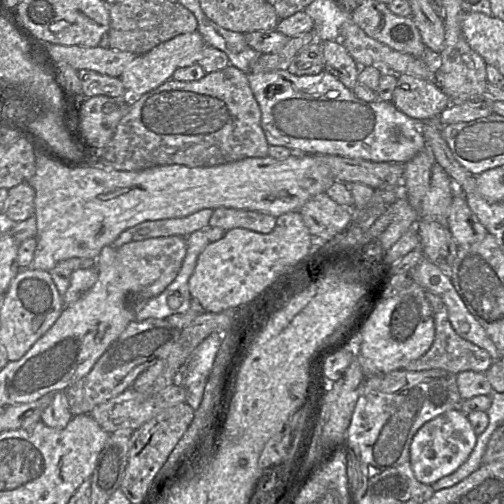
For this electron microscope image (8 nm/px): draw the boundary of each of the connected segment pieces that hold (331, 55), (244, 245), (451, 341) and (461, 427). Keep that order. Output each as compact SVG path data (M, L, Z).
M338 41L322 42L325 70L334 75L352 91L358 84L360 66L354 61L345 47Z
M299 212L278 216L270 233L231 229L220 240L209 243L199 255L189 279L190 294L206 312L236 310L306 266L319 252L312 252L312 235Z
M426 292L425 296L433 312L435 324L434 341L430 349L422 357L408 363L401 370L423 371L441 369L455 375L463 371L485 373L493 362L488 352L463 339L454 331L448 318L447 307L439 296L430 292Z
M458 408L448 410L426 422L414 435L410 445L410 463L416 479L433 485L455 472L470 456L477 441L467 415Z

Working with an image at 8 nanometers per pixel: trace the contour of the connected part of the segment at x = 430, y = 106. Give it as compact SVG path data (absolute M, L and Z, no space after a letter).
M407 74L398 75L391 102L416 121L435 119L451 105L449 97L434 81Z

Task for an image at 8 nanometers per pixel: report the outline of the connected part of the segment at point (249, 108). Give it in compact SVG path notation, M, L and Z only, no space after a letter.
M229 65L197 81L169 79L140 96L120 120L110 142L100 149L97 165L120 171L172 164L211 167L250 157L264 158L269 147L247 74Z

